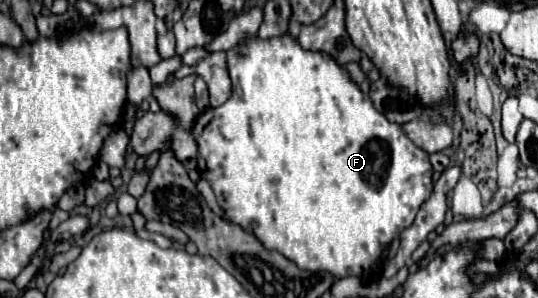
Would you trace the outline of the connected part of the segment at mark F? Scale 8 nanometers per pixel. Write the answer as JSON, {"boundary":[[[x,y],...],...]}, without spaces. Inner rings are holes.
{"boundary":[[[284,33],[280,37],[272,39],[260,39],[260,37],[248,37],[242,45],[232,47],[226,51],[226,71],[232,81],[232,95],[230,99],[216,107],[202,113],[194,123],[194,137],[198,141],[198,171],[200,175],[212,185],[216,199],[228,219],[236,225],[240,225],[244,231],[254,233],[266,249],[276,249],[290,261],[294,261],[300,269],[308,271],[328,271],[334,277],[342,279],[348,275],[362,275],[370,271],[380,255],[382,249],[400,235],[402,229],[410,227],[418,209],[432,193],[432,165],[428,161],[428,153],[424,149],[412,145],[408,135],[402,131],[402,125],[390,123],[376,107],[372,105],[372,99],[360,91],[360,87],[350,79],[346,67],[336,65],[332,57],[324,57],[324,53],[308,53],[306,49],[300,49],[298,41]]]}

